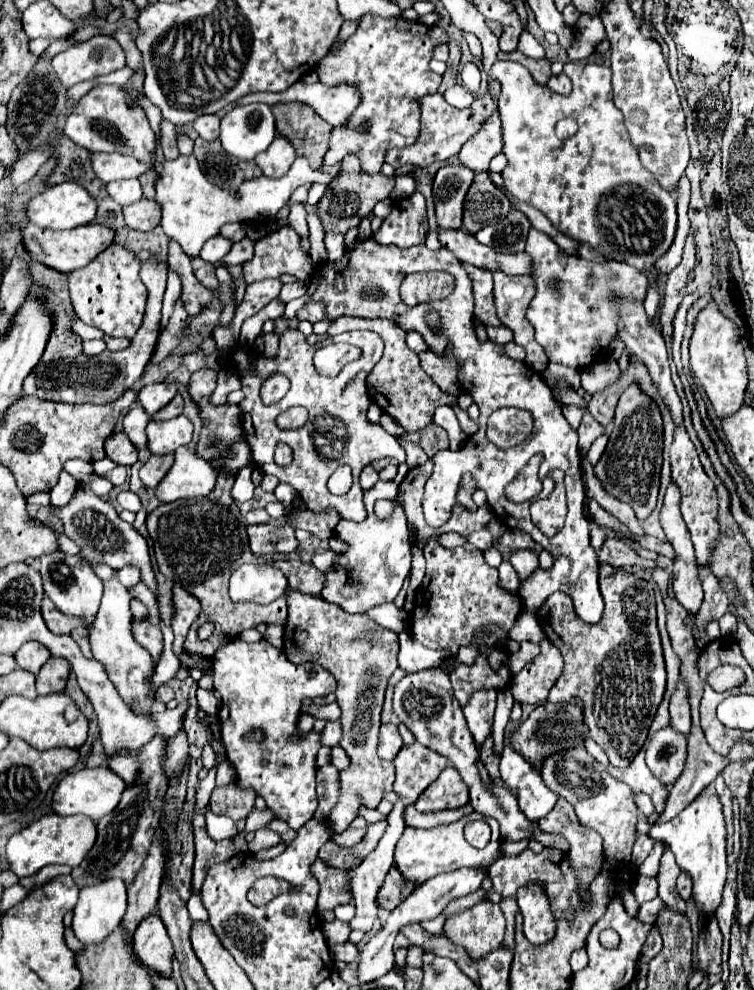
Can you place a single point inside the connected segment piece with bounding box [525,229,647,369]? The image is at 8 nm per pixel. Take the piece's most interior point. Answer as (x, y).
(573, 315)

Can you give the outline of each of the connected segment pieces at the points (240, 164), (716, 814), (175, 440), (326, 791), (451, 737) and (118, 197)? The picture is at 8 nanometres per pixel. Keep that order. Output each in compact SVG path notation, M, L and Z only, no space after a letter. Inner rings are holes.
M195 141L195 157L199 167L217 187L239 187L245 179L261 175L261 169L255 165L255 161L233 159L223 151L225 149L221 147L221 141Z
M699 795L689 807L685 807L677 817L663 825L653 825L647 833L651 839L661 839L665 841L681 871L685 871L693 879L693 895L691 899L695 901L701 919L709 919L715 915L719 903L721 903L721 893L725 887L725 877L727 877L727 861L725 861L725 821L723 821L723 811L717 795L703 797Z
M179 415L169 421L151 421L147 425L147 449L155 455L177 451L177 447L189 445L193 439L193 423Z
M323 765L316 773L318 808L315 819L323 821L329 815L329 807L335 807L339 798L339 771L333 765Z
M437 667L437 669L419 671L419 673L411 673L411 675L403 677L395 685L393 709L395 709L395 715L401 719L401 723L415 735L415 739L421 745L437 751L439 755L443 755L445 759L449 759L453 763L453 767L459 771L459 775L463 777L463 781L469 787L471 807L485 817L497 819L505 841L521 841L521 839L531 837L531 831L533 831L531 823L529 823L529 819L525 819L525 815L521 815L521 811L517 807L517 797L513 797L511 793L505 793L505 797L501 801L499 797L491 795L491 791L489 791L491 781L489 781L487 769L479 759L479 751L467 729L461 705L453 695L449 675L443 669Z
M123 179L123 181L111 181L107 185L107 191L109 195L119 203L119 205L129 205L129 203L135 203L137 199L143 197L143 191L141 191L141 183L139 179Z

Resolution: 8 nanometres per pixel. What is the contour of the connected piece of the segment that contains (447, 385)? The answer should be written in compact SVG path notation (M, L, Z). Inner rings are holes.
M447 347L447 357L439 357L433 351L423 353L421 355L421 367L441 387L441 391L445 391L449 395L457 395L459 393L457 365L453 363L451 347Z

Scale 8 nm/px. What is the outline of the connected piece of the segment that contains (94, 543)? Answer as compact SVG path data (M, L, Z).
M85 483L77 485L77 491L73 493L71 501L65 507L57 507L57 509L51 509L51 511L63 523L65 535L81 547L81 551L87 559L99 559L99 561L107 563L109 567L113 567L113 569L121 569L125 565L137 565L141 569L141 581L151 591L157 591L147 541L129 523L121 521L115 507L111 503L99 499Z

